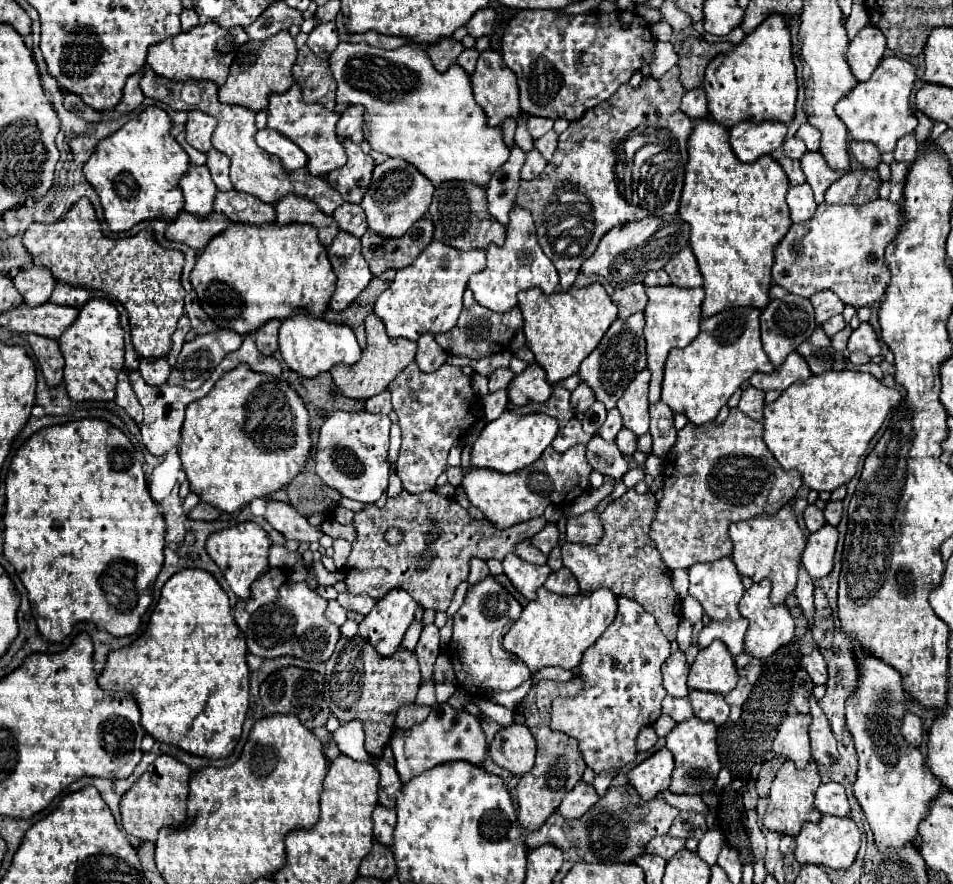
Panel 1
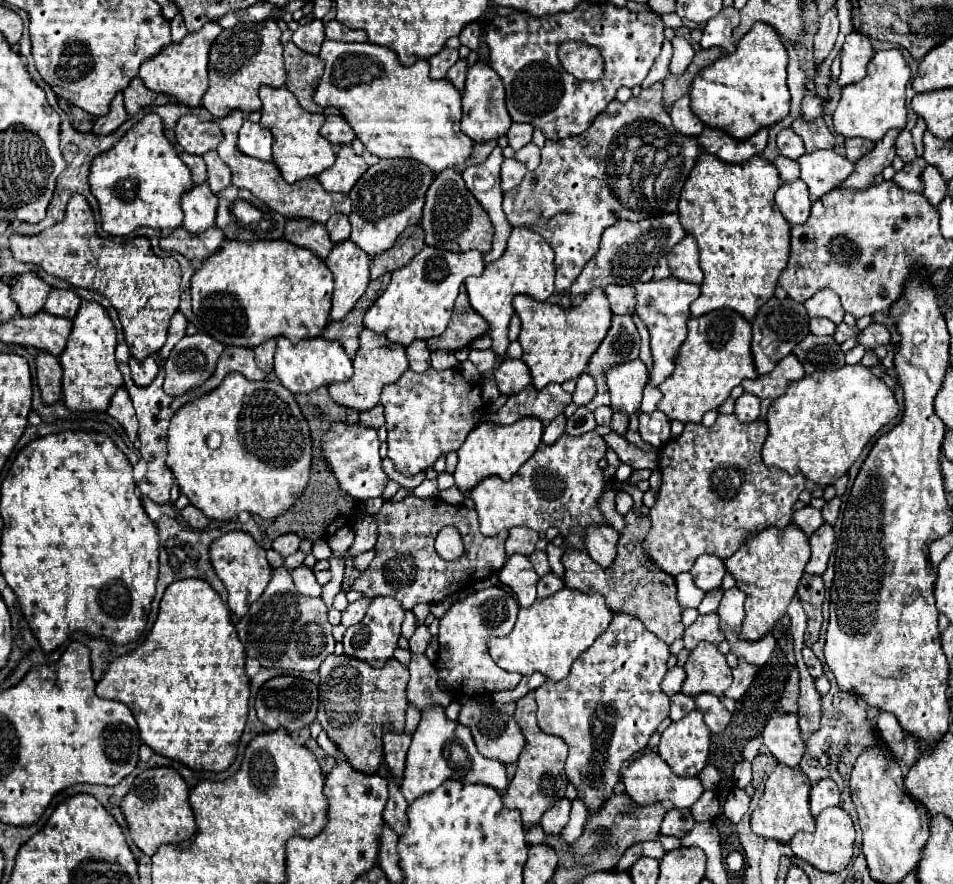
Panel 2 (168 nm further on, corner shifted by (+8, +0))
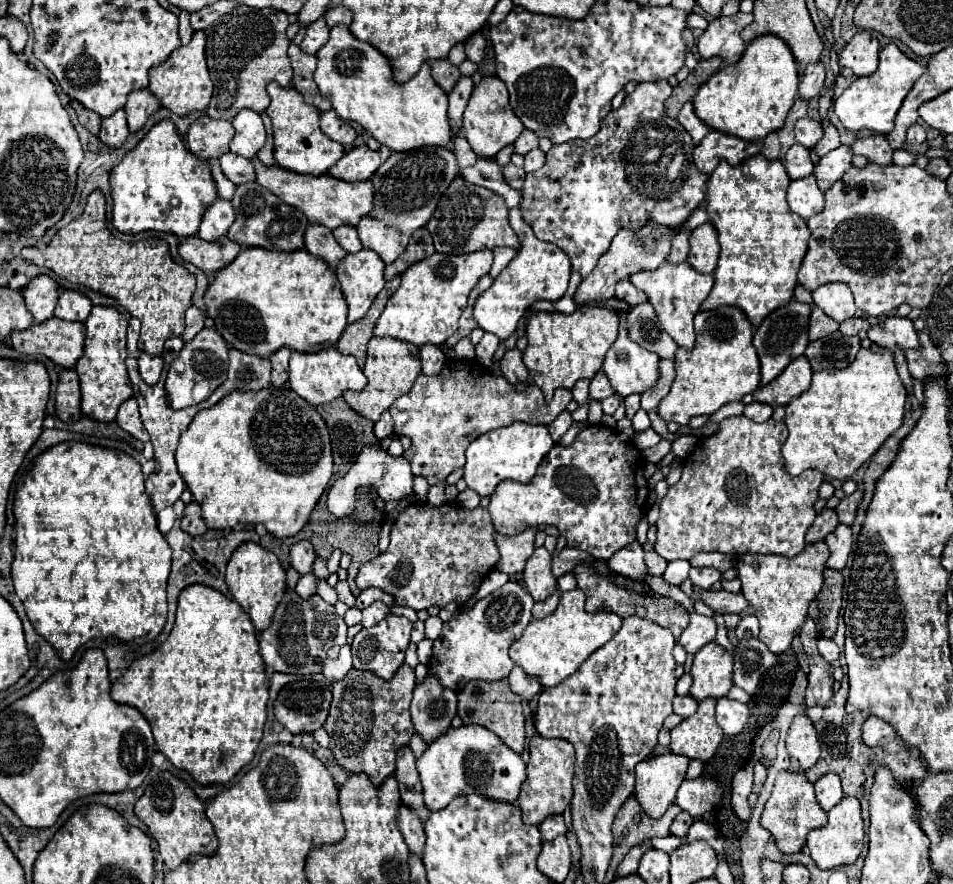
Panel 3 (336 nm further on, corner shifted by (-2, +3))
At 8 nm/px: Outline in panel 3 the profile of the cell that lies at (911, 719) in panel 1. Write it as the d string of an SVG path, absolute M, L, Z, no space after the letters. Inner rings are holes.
M871 715L863 723L861 737L863 737L863 743L867 747L879 747L879 745L885 745L885 743L893 741L895 739L895 731L891 731L891 727L883 719Z

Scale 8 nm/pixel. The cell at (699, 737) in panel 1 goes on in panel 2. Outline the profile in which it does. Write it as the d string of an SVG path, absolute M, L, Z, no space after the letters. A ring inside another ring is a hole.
M689 712L679 722L673 722L659 742L659 754L677 776L699 776L709 756L709 728L705 728L701 712Z

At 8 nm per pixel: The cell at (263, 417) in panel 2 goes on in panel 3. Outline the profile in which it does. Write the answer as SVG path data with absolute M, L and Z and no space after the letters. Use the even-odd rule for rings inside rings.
M293 389L231 391L211 409L199 411L191 429L183 433L177 449L177 469L201 505L201 517L209 529L233 529L237 523L263 523L279 539L297 535L329 485L333 475L333 453L329 431L313 405L307 405Z

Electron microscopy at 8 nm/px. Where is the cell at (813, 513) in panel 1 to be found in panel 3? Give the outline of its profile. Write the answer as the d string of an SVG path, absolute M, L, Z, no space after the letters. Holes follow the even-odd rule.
M823 509L815 523L811 525L811 529L807 531L807 543L817 543L817 541L823 541L829 533L833 533L839 525L839 519L837 519L837 513L833 509Z

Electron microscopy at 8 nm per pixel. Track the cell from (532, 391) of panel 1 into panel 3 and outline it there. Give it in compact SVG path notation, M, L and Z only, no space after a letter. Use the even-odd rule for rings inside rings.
M515 347L515 349L507 349L505 355L503 355L503 359L499 361L499 367L501 367L503 377L505 377L509 383L513 383L513 385L525 383L527 377L529 377L527 367L523 365L521 355L523 355L523 353L521 353L517 347Z

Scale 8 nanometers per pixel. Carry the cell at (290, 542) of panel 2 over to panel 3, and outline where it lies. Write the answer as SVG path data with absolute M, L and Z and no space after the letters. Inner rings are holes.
M299 541L291 547L291 565L299 571L299 575L305 575L305 573L311 573L311 567L313 567L313 561L315 561L315 551L313 551L313 545L309 541Z

